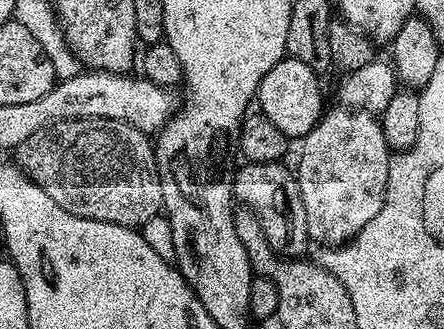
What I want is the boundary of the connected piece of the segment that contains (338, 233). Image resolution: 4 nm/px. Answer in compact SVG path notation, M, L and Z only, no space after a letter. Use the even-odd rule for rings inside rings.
M337 106L337 111L325 110L318 125L305 135L300 147L300 164L294 167L296 184L302 197L302 209L306 209L306 229L313 244L338 247L348 243L382 209L386 197L386 177L390 148L382 133L379 118L370 111Z

